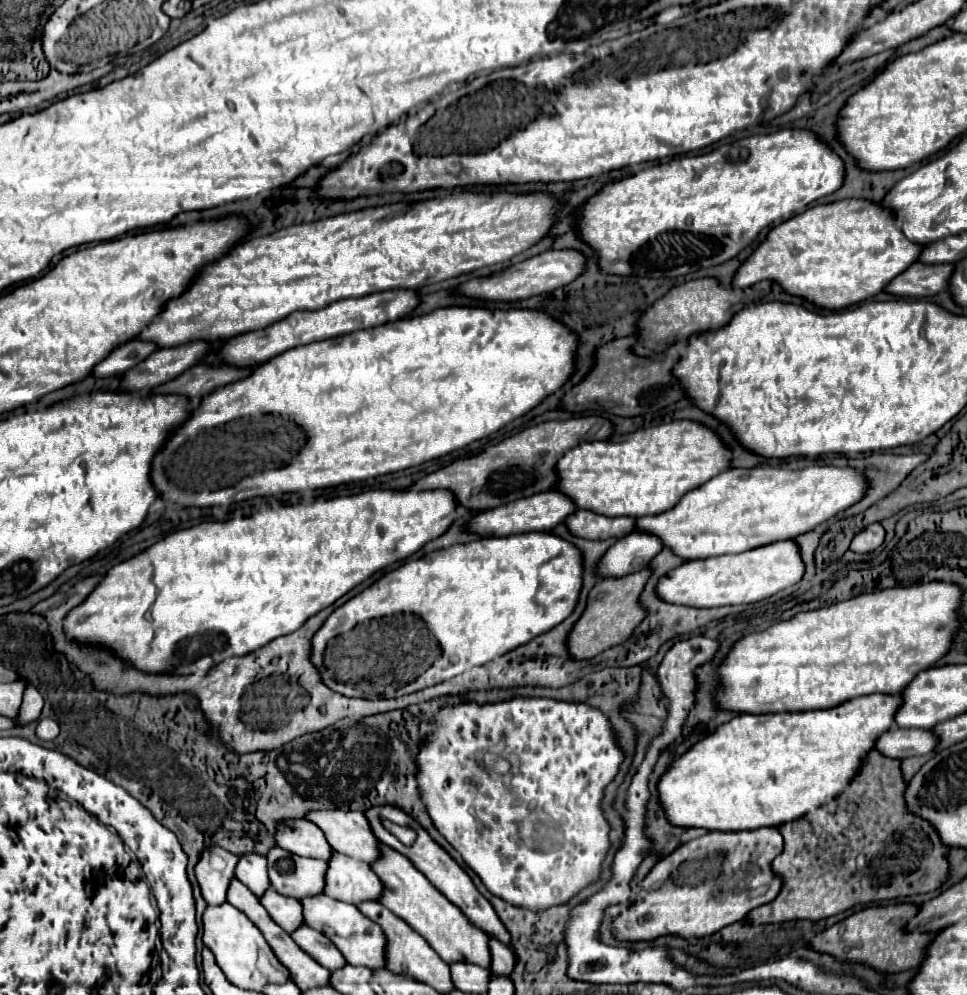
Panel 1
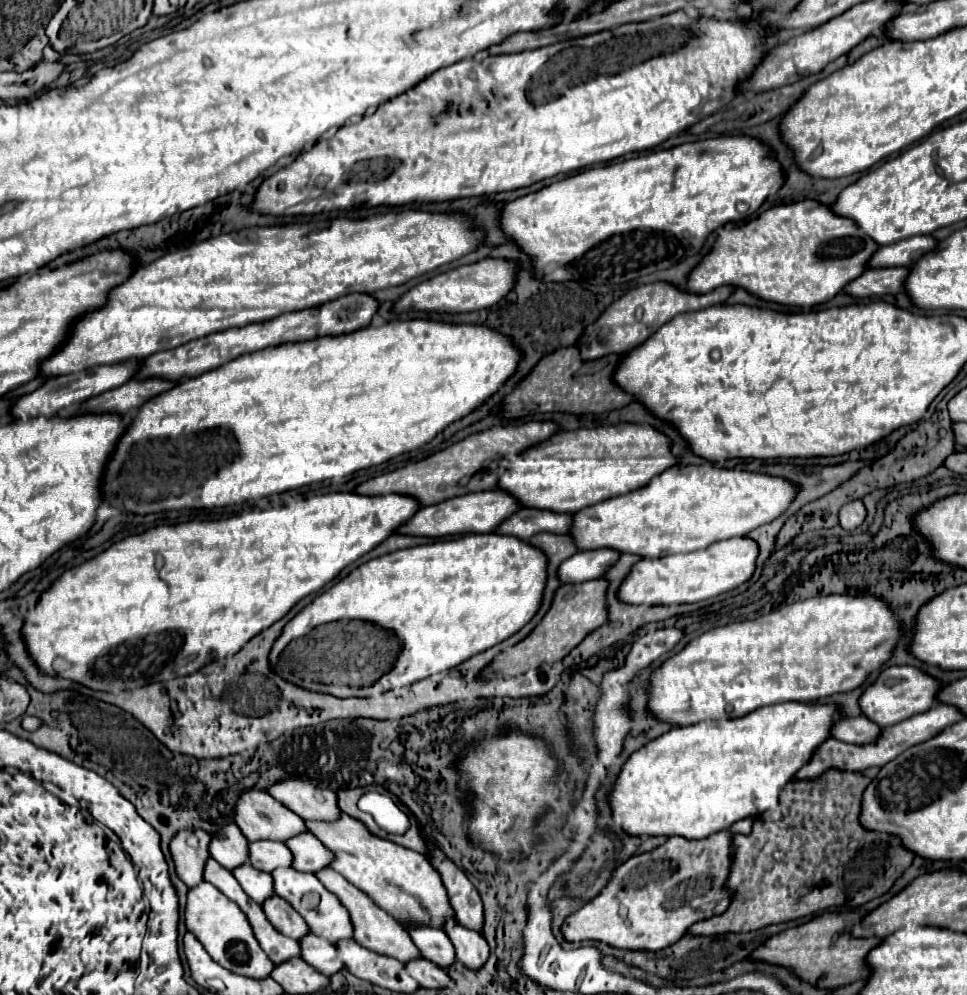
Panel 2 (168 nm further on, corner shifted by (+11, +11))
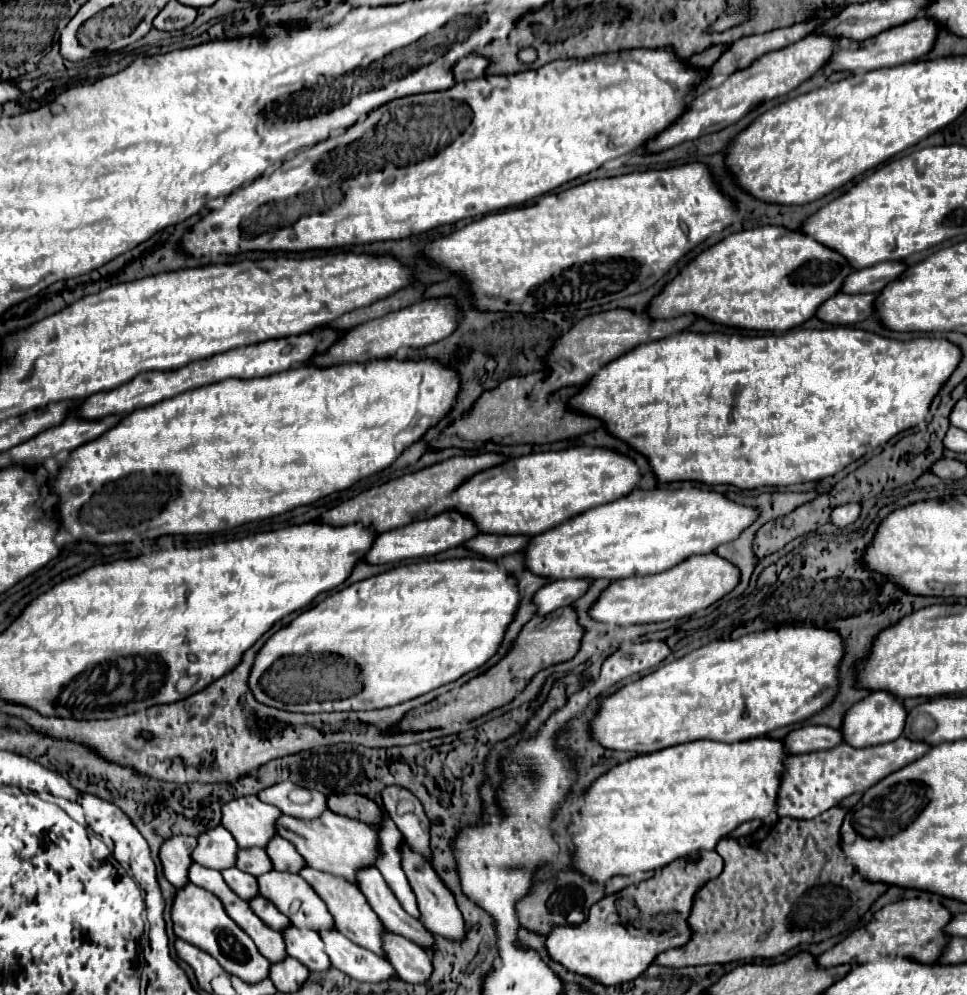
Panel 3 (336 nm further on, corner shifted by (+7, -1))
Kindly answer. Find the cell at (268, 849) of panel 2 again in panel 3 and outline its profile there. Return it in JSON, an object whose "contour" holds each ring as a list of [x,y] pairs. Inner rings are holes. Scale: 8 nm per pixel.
{"contour":[[[241,849],[237,853],[237,865],[235,867],[245,871],[245,873],[251,873],[255,877],[273,871],[273,865],[271,865],[265,849]]]}

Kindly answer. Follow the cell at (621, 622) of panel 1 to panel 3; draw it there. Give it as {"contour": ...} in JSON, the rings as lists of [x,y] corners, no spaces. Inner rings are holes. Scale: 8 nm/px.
{"contour":[[[561,607],[553,613],[547,613],[545,617],[535,615],[517,637],[513,649],[489,671],[473,677],[465,685],[457,689],[453,695],[441,695],[435,701],[413,709],[405,715],[405,719],[399,723],[399,729],[403,731],[421,731],[421,729],[437,729],[445,727],[453,721],[471,721],[475,717],[481,717],[497,707],[503,707],[511,703],[537,675],[537,671],[543,671],[551,665],[565,663],[577,655],[577,649],[581,645],[581,637],[585,635],[585,629],[577,621],[577,611],[569,607]]]}

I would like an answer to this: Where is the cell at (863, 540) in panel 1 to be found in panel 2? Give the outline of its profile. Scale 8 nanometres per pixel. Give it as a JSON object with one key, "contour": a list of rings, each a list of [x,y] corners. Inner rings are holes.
{"contour":[[[855,499],[855,501],[849,501],[847,505],[841,507],[839,511],[839,523],[843,529],[851,531],[855,527],[859,527],[865,519],[865,507],[863,507],[863,501]]]}

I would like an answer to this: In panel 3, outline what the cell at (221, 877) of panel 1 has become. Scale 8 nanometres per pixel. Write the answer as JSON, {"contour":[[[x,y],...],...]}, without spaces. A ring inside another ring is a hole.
{"contour":[[[177,835],[165,841],[159,859],[163,865],[163,875],[175,889],[183,889],[189,883],[189,865],[193,863],[191,853],[197,847],[197,837]]]}

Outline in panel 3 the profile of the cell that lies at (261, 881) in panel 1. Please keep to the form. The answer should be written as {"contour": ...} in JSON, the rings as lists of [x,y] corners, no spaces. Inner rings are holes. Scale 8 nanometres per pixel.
{"contour":[[[215,827],[199,835],[199,845],[193,851],[193,861],[209,869],[231,869],[237,863],[239,845],[233,841],[233,835],[225,827]]]}

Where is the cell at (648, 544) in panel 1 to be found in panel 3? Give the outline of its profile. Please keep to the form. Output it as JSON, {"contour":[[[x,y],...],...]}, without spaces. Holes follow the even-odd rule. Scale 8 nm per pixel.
{"contour":[[[569,579],[569,581],[551,581],[543,585],[533,599],[537,605],[537,613],[545,615],[559,607],[573,605],[579,597],[587,593],[591,583],[593,579]]]}

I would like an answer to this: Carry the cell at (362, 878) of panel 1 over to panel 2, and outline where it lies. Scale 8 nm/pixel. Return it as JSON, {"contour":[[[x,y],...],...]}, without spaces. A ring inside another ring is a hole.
{"contour":[[[299,833],[285,841],[285,845],[293,855],[293,869],[297,871],[315,873],[317,869],[327,867],[333,859],[325,845],[321,845],[321,841],[317,841],[311,833]]]}

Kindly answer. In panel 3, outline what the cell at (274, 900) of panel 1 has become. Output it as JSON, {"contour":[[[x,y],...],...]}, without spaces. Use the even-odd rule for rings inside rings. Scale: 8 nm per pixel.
{"contour":[[[231,867],[231,869],[225,869],[221,871],[225,883],[245,901],[251,901],[253,897],[259,895],[259,889],[257,889],[257,879],[249,873],[243,873],[241,869],[237,867]]]}

